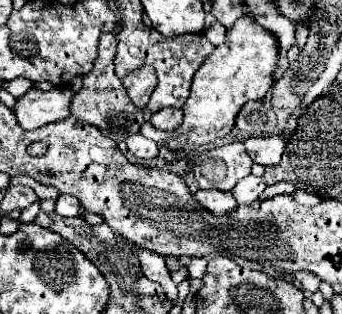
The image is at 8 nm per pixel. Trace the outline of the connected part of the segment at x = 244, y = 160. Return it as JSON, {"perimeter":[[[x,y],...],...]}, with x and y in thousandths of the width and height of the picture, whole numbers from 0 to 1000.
{"perimeter":[[[687,449],[670,462],[594,481],[570,513],[570,570],[588,602],[652,602],[675,608],[687,583],[734,551],[734,500],[716,462]]]}

